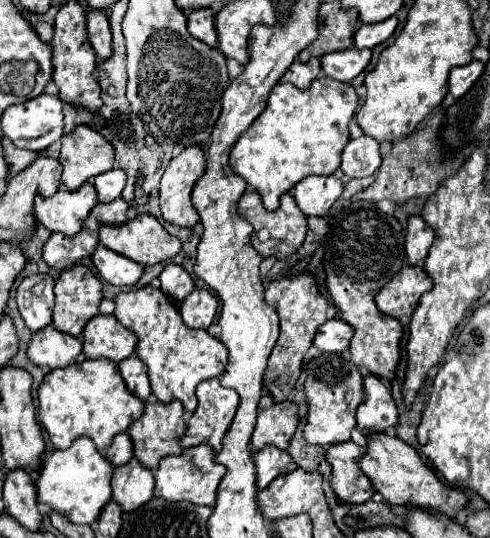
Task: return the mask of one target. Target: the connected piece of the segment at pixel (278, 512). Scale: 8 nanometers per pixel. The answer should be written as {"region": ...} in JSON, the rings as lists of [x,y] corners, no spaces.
{"region":[[[295,469],[291,473],[279,475],[265,491],[259,493],[259,505],[263,515],[269,521],[277,521],[283,517],[291,517],[297,513],[309,513],[311,519],[319,519],[319,515],[327,515],[327,501],[323,493],[323,477],[317,471],[305,471],[305,469]]]}

